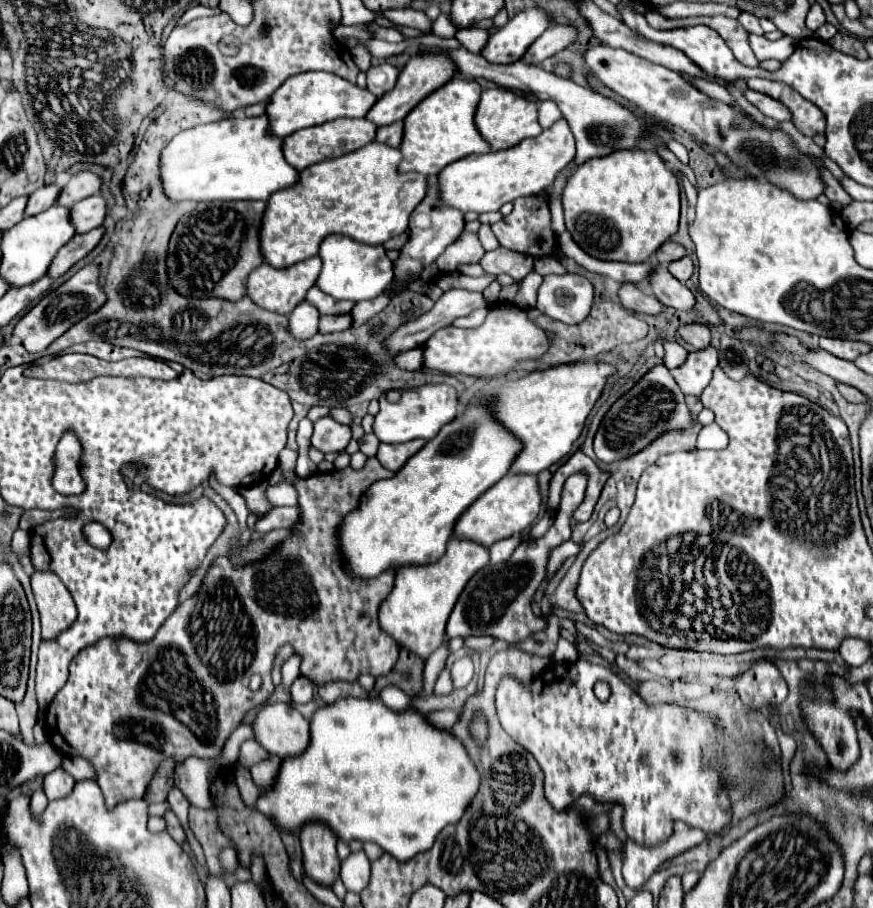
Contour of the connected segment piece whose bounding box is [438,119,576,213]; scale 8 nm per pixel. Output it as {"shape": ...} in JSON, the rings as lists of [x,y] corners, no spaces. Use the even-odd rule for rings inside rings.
{"shape":[[[558,119],[538,137],[524,139],[512,149],[486,155],[468,155],[444,167],[438,173],[440,203],[444,203],[446,207],[454,207],[462,213],[498,211],[508,201],[546,191],[552,185],[556,173],[564,169],[574,159],[574,155],[576,147],[570,125],[566,123],[566,119]]]}

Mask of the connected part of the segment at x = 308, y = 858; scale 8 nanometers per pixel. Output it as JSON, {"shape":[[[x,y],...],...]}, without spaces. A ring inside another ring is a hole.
{"shape":[[[308,823],[300,829],[304,873],[318,885],[332,887],[340,877],[336,841],[336,835],[322,823]]]}

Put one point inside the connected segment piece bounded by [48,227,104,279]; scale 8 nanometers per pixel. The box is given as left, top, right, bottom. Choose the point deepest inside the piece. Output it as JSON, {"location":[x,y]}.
{"location":[79,246]}

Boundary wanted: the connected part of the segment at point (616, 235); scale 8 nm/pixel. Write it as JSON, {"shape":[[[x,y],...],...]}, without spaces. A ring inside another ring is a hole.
{"shape":[[[620,149],[600,159],[588,159],[568,177],[562,193],[566,229],[592,257],[608,261],[646,261],[678,231],[678,177],[654,151]]]}

